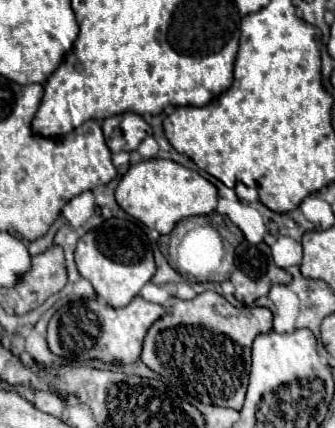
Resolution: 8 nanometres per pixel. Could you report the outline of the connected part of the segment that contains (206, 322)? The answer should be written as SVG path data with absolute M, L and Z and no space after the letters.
M204 291L190 301L170 297L164 309L166 313L152 323L144 337L140 359L172 385L196 395L204 405L242 409L250 373L250 347L258 333L272 331L270 309L238 309L216 291Z

